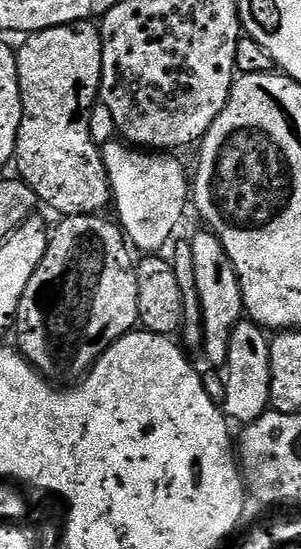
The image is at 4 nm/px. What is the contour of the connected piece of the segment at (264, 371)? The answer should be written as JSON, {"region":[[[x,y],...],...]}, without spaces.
{"region":[[[241,319],[235,324],[229,337],[229,349],[224,366],[226,381],[222,408],[223,414],[229,420],[238,421],[238,424],[245,425],[266,413],[269,408],[269,383],[271,379],[269,355],[270,341],[259,324],[250,319]]]}

